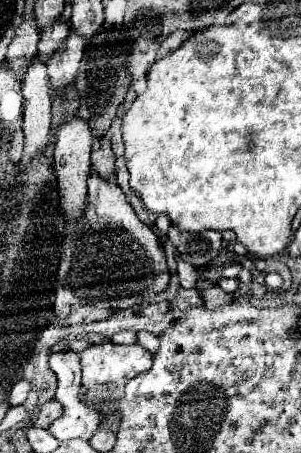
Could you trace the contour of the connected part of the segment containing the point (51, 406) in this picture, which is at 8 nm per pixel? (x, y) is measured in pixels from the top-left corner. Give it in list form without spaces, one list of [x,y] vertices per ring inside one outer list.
[[[50,399],[50,401],[46,401],[46,403],[42,405],[40,415],[38,415],[38,419],[34,421],[34,425],[48,429],[48,425],[50,425],[54,419],[58,419],[60,415],[62,415],[62,405],[58,405],[56,399]]]

